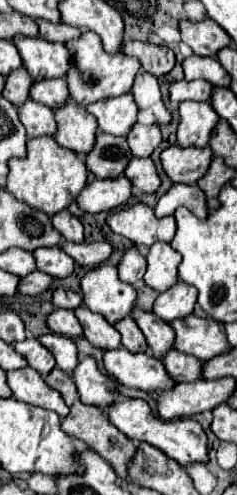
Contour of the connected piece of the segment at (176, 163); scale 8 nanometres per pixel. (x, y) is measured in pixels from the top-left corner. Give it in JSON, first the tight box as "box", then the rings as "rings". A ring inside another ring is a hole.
{"box":[160,144,212,184],"rings":[[[178,144],[168,146],[160,154],[162,168],[172,182],[182,184],[196,184],[200,176],[208,170],[212,160],[212,150],[204,148],[182,148]]]}

